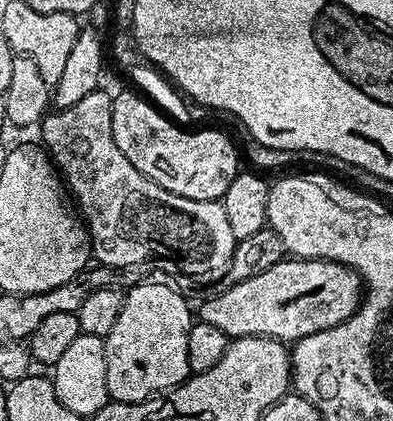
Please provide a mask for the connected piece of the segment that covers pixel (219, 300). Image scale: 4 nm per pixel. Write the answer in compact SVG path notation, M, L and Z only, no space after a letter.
M284 259L260 273L244 276L243 281L211 297L200 309L198 320L221 327L229 339L271 337L294 343L314 333L324 333L359 312L365 286L358 273L340 261Z

